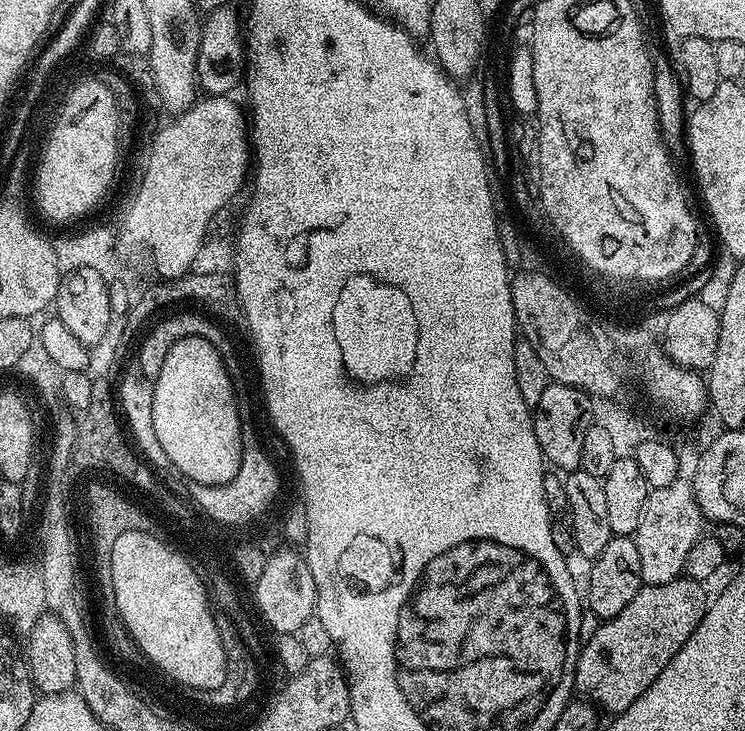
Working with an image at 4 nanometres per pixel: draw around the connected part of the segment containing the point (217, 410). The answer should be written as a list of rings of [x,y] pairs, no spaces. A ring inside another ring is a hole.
[[[195,336],[194,338],[182,338],[178,342],[174,342],[174,346],[170,346],[170,350],[160,367],[160,373],[154,378],[152,384],[154,434],[158,434],[158,442],[162,442],[162,447],[166,450],[168,459],[173,464],[176,472],[180,473],[186,481],[216,487],[219,484],[228,485],[234,478],[234,474],[238,474],[238,466],[242,462],[245,437],[240,436],[240,412],[236,409],[236,392],[232,389],[232,380],[228,376],[231,376],[230,369],[224,364],[224,359],[220,357],[218,350],[214,350],[214,346],[210,346],[210,342],[206,342],[206,338]]]

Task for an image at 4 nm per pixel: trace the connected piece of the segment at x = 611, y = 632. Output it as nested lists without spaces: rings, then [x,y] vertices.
[[[677,578],[661,584],[644,584],[634,594],[634,599],[614,618],[600,623],[594,638],[582,645],[580,657],[576,660],[575,691],[583,699],[596,705],[601,713],[619,714],[625,712],[666,670],[670,658],[686,646],[686,638],[698,630],[698,622],[708,613],[710,596],[704,593],[705,585],[698,580]]]

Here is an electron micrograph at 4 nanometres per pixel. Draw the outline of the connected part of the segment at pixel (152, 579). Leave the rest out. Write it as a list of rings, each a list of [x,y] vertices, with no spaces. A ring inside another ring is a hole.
[[[124,533],[114,544],[112,576],[119,620],[149,662],[188,687],[211,690],[222,686],[226,654],[215,625],[214,608],[188,556],[149,533]]]

